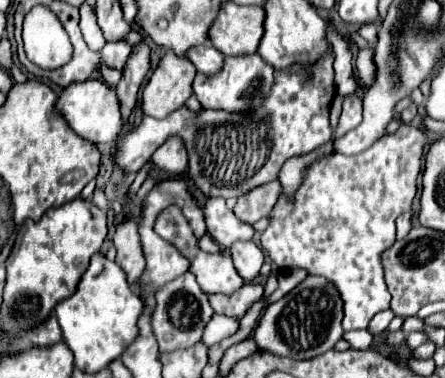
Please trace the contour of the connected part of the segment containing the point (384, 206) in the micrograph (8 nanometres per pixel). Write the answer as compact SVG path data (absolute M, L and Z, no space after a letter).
M403 125L393 135L383 135L373 143L373 147L365 149L359 155L345 157L339 153L331 153L317 163L313 163L307 171L307 177L293 199L279 197L277 205L271 211L271 225L261 235L261 247L269 253L271 261L279 269L303 267L309 275L323 275L335 283L343 297L343 329L367 329L369 321L375 313L389 309L391 295L383 281L381 253L395 243L395 219L411 209L413 197L417 193L417 175L421 169L421 153L425 145L425 135L415 125Z

